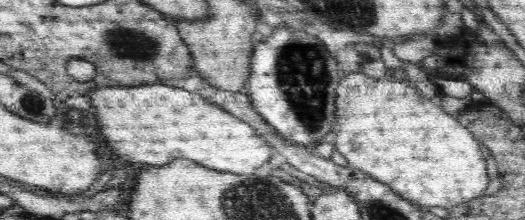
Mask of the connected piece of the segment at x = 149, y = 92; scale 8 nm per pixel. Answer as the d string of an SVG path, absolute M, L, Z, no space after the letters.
M164 84L136 87L96 87L88 93L89 105L95 109L100 135L126 161L140 161L148 165L168 165L176 159L192 159L208 169L249 176L266 165L273 154L266 141L245 121L236 119L226 110L206 101L201 95Z

